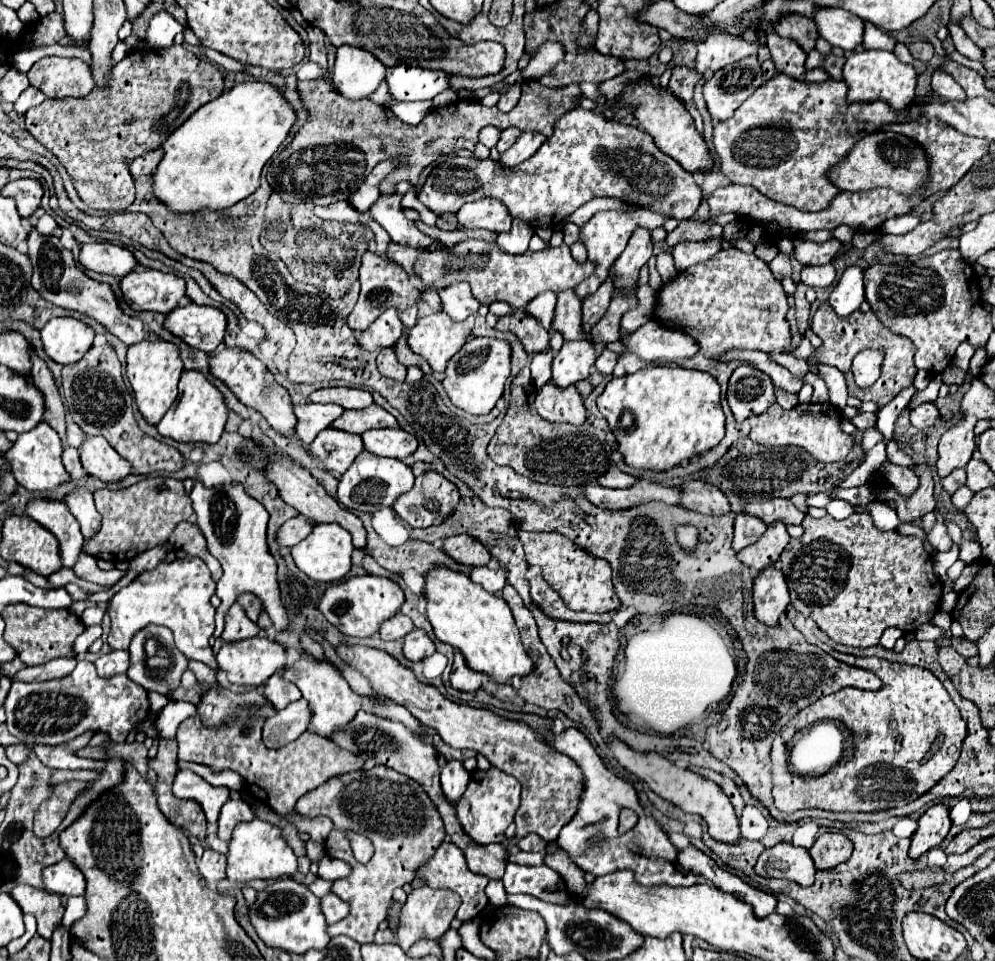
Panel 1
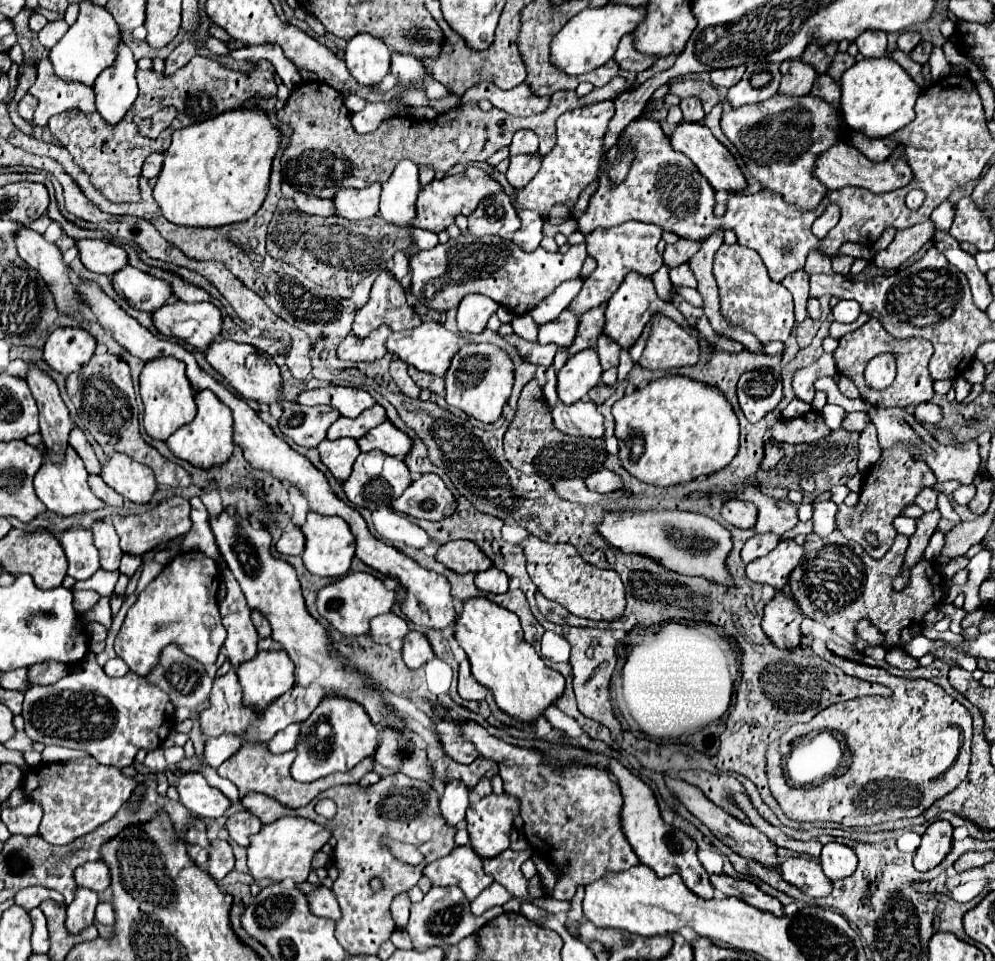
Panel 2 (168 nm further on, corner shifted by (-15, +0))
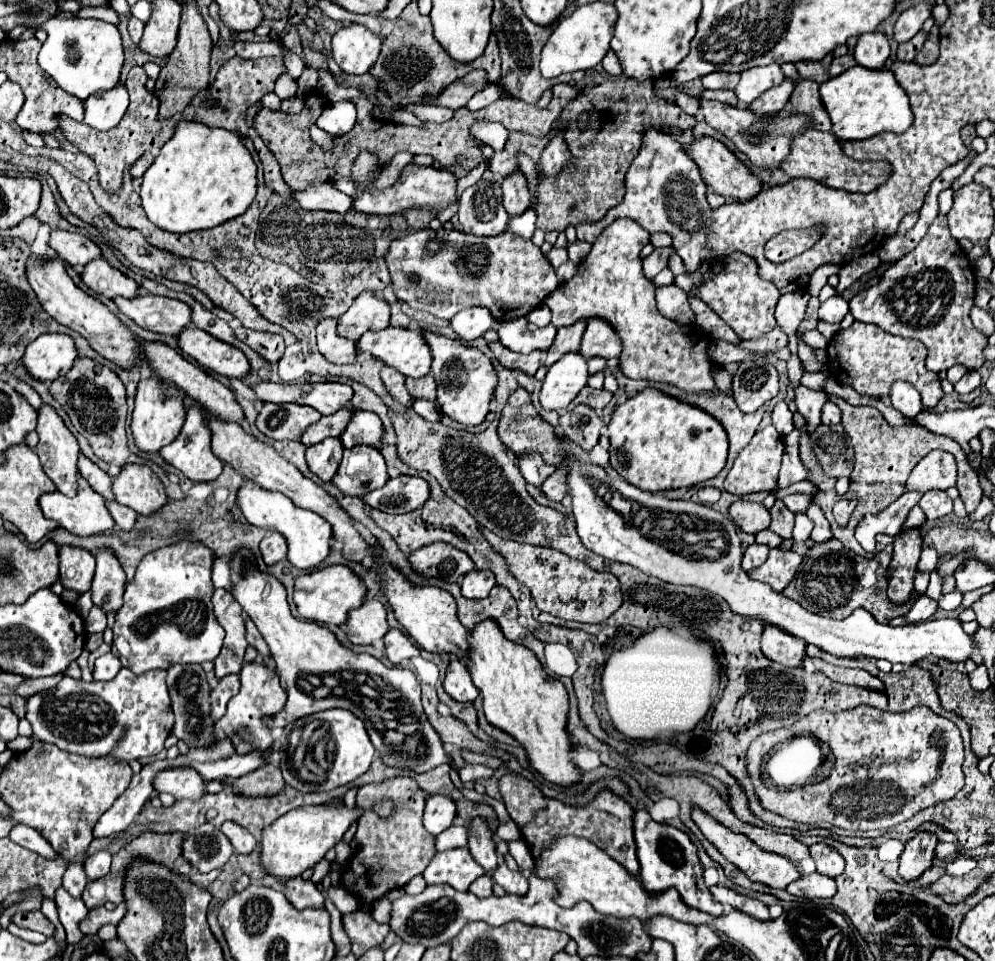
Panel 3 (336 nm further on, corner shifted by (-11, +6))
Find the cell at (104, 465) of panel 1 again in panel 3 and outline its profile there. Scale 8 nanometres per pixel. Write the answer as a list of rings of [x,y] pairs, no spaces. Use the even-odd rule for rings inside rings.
[[[123,466],[121,474],[113,480],[113,492],[119,504],[143,516],[151,516],[167,504],[165,488],[149,466]]]

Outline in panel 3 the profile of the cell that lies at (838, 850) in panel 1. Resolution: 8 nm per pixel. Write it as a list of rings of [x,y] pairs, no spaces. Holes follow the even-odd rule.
[[[825,842],[813,844],[809,848],[809,854],[811,854],[811,858],[817,864],[817,872],[823,874],[823,876],[835,878],[835,876],[839,876],[845,870],[845,860],[839,856],[837,850],[833,850],[831,846],[827,846]]]

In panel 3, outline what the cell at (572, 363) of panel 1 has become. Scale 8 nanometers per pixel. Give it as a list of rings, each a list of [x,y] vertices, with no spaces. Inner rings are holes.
[[[577,352],[565,354],[547,370],[539,394],[541,408],[557,412],[565,410],[585,384],[587,384],[587,360]]]

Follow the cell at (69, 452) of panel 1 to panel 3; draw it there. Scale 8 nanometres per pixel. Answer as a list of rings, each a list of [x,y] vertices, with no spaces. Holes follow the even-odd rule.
[[[107,500],[105,504],[107,504],[107,510],[111,512],[115,524],[117,524],[123,532],[131,532],[133,526],[135,526],[135,520],[137,520],[135,510],[131,510],[131,508],[127,508],[127,506],[119,504],[119,502],[109,502],[109,500]]]

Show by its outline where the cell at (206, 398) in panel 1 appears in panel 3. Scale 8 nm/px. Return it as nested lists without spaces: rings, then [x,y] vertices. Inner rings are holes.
[[[191,406],[175,442],[159,450],[159,454],[191,482],[211,482],[221,474],[223,462],[211,452],[211,432],[207,430],[203,410],[199,408],[201,406]]]

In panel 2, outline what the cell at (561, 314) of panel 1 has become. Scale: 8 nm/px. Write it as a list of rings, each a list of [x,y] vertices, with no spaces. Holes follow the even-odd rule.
[[[563,310],[557,320],[539,326],[539,344],[555,342],[557,346],[571,346],[575,342],[575,328],[579,328],[579,316],[571,310]]]

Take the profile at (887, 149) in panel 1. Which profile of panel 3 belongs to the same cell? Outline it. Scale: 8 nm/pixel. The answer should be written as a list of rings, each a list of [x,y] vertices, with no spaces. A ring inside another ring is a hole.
[[[805,130],[795,134],[791,140],[791,154],[779,164],[779,168],[785,170],[791,178],[811,178],[847,192],[871,192],[891,174],[891,166],[887,162],[857,162],[847,158],[839,146],[839,140],[835,140],[833,134],[819,130]]]

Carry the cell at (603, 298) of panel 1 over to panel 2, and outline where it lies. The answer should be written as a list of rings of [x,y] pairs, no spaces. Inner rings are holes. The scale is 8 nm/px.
[[[599,304],[599,308],[593,308],[591,312],[585,312],[579,318],[579,330],[577,330],[577,338],[575,344],[569,348],[569,354],[577,354],[585,348],[593,348],[595,340],[599,338],[599,334],[603,332],[603,316],[605,316],[605,308],[607,304]]]

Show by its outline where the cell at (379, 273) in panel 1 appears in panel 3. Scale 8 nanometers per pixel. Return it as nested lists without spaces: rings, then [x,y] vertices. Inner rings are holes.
[[[363,292],[351,308],[337,320],[337,334],[359,340],[367,330],[383,330],[389,326],[389,304],[373,292]]]

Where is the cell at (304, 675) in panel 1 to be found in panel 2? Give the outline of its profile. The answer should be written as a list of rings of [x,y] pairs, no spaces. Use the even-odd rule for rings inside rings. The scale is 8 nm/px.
[[[325,696],[321,704],[315,708],[315,712],[301,726],[301,740],[297,744],[297,758],[291,766],[291,776],[299,782],[313,782],[331,772],[345,772],[353,768],[357,762],[361,762],[365,756],[371,756],[375,752],[379,744],[377,734],[379,730],[375,728],[375,724],[371,724],[371,718],[367,716],[365,708],[355,704],[355,700],[347,700],[341,696]]]

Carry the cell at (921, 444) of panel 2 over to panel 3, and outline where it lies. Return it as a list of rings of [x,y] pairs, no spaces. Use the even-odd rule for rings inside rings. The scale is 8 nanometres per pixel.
[[[943,450],[929,452],[909,474],[905,490],[911,492],[929,492],[929,490],[947,490],[957,482],[957,464],[955,458]]]

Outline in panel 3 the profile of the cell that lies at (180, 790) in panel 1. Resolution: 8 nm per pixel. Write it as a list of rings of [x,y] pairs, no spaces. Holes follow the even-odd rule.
[[[187,766],[163,770],[155,776],[155,792],[167,792],[177,800],[189,798],[199,800],[203,796],[203,780],[201,776]]]

